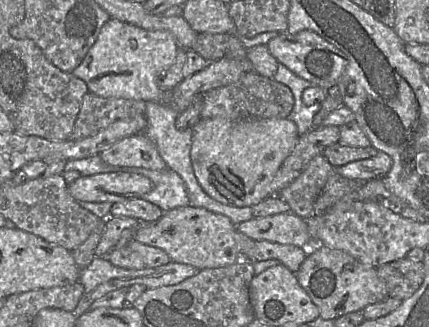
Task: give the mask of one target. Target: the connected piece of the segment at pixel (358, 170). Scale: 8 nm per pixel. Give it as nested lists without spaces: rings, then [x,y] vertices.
[[[379,151],[375,157],[349,162],[335,168],[335,172],[355,182],[365,182],[373,178],[381,178],[392,167],[392,159]]]

